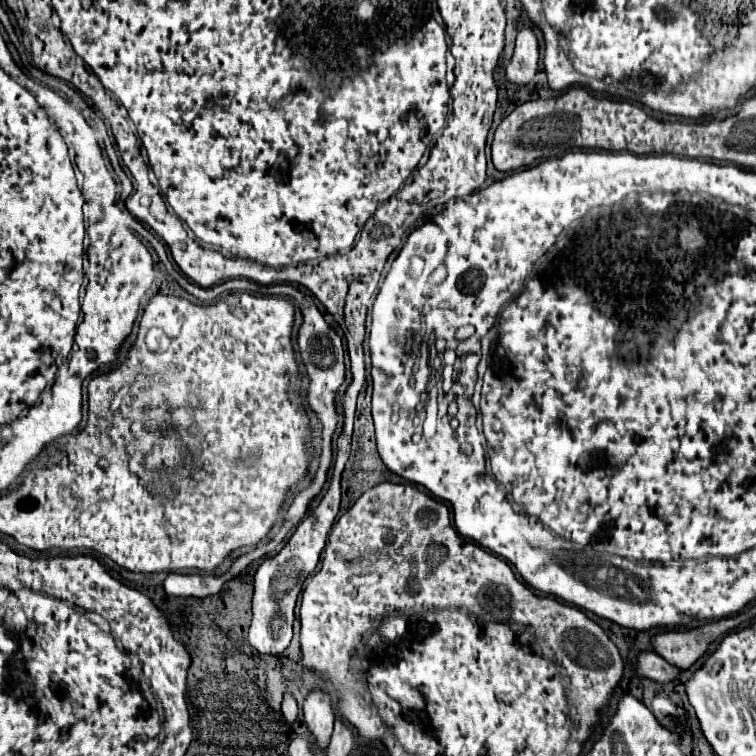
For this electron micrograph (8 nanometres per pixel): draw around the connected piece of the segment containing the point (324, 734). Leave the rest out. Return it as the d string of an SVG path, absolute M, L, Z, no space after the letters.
M310 692L304 706L304 724L312 736L314 750L322 752L328 746L328 740L332 736L332 726L334 726L334 710L330 696L324 692Z

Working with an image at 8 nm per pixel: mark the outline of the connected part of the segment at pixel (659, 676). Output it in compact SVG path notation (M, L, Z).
M642 652L642 654L638 654L636 674L646 676L646 678L650 678L654 682L660 682L660 684L668 684L668 682L678 680L682 670L668 664L662 656L658 656L654 652Z

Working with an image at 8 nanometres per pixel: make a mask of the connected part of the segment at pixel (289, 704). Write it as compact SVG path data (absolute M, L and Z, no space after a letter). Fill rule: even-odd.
M286 694L284 702L282 702L282 718L288 726L292 726L298 718L298 706L296 706L296 700L290 694Z

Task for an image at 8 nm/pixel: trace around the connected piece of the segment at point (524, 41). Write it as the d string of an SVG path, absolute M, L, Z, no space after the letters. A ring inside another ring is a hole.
M522 28L516 38L512 60L506 64L506 78L510 84L526 86L538 70L538 40L530 28Z

